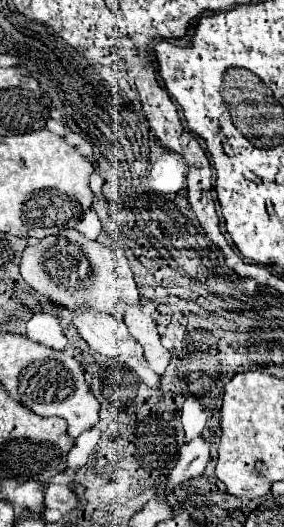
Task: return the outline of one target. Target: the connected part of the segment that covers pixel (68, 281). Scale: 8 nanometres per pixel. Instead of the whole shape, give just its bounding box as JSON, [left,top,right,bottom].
[21,230,141,316]

